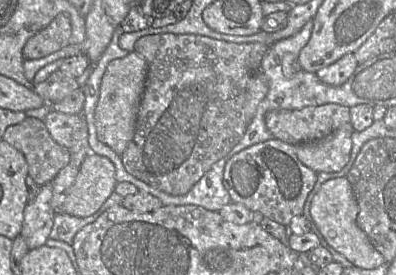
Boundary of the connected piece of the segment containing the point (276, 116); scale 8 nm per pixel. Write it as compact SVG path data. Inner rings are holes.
M336 103L307 106L294 110L275 109L268 111L265 115L266 127L274 138L293 145L322 140L350 121L350 107Z

